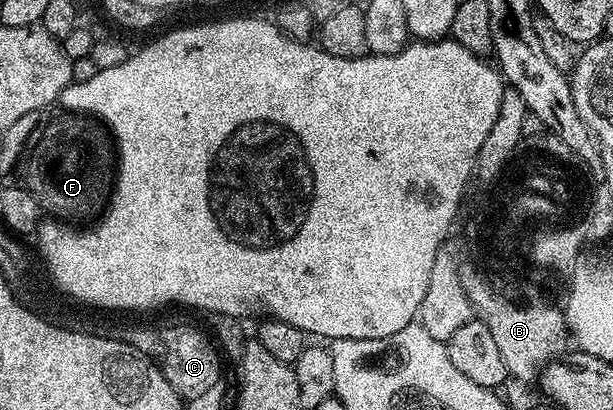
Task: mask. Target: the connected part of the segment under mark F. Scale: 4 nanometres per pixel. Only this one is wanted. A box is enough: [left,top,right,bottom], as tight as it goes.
[19,113,117,224]

